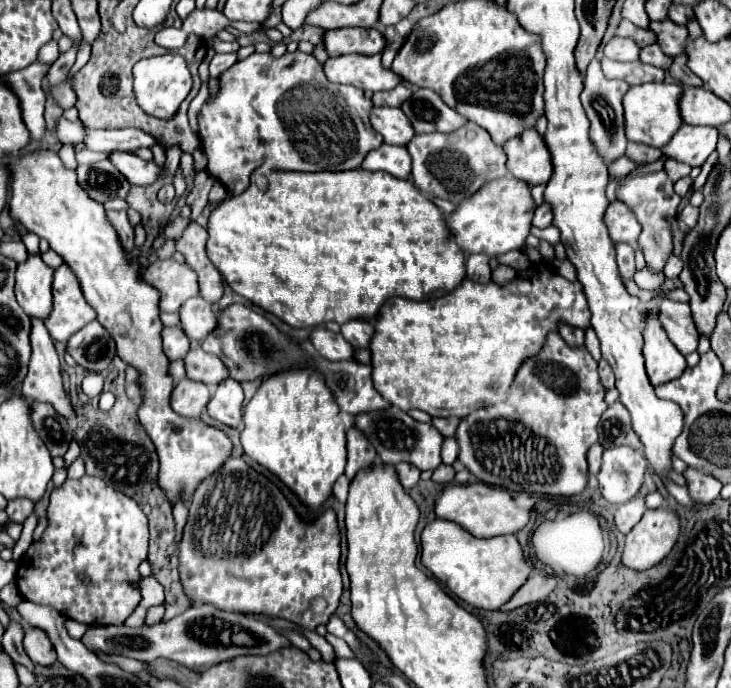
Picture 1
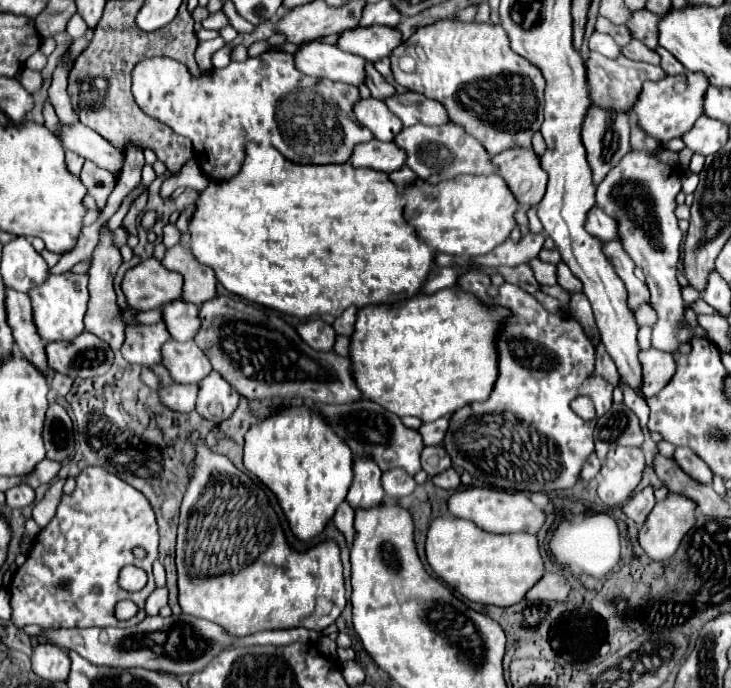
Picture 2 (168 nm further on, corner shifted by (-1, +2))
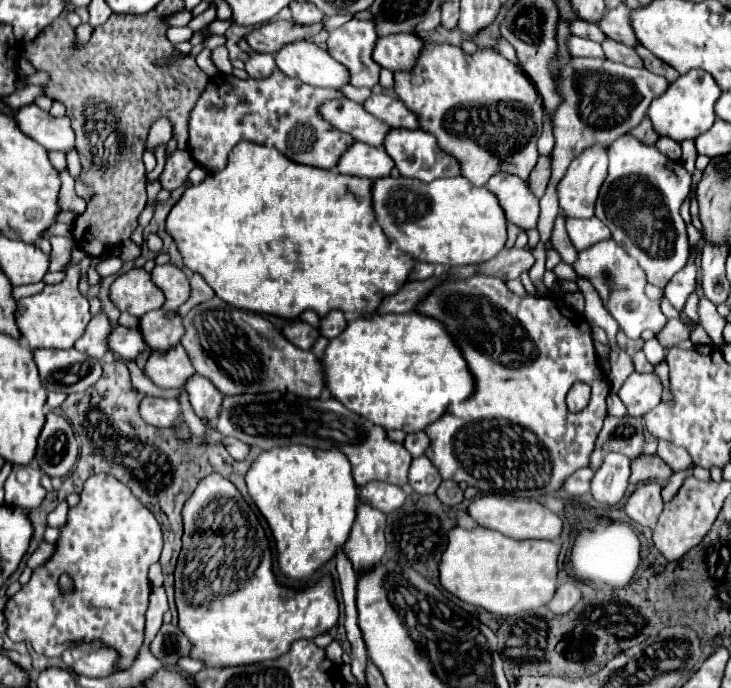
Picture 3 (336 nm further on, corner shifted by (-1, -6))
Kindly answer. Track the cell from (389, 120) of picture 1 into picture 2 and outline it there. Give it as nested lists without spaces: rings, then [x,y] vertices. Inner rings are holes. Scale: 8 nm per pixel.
[[[357,100],[353,112],[357,122],[367,126],[381,142],[391,142],[403,128],[401,120],[397,120],[397,116],[393,116],[393,112],[389,112],[389,108],[381,100]]]

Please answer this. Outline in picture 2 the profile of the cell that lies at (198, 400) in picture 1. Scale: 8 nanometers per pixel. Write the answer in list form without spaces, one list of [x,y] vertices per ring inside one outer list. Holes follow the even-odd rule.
[[[171,384],[159,390],[159,400],[173,412],[193,412],[199,388],[195,384]]]

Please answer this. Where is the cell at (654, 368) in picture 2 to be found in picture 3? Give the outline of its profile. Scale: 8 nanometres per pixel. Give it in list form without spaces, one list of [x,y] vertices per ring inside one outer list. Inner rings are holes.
[[[633,372],[619,390],[621,402],[631,416],[645,416],[661,402],[663,382],[655,372]]]

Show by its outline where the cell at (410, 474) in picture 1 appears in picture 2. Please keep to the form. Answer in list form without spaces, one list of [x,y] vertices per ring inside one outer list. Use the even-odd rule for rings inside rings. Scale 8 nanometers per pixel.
[[[395,468],[395,470],[389,470],[381,476],[381,484],[383,484],[383,490],[385,490],[385,496],[389,500],[399,500],[407,494],[411,494],[415,490],[415,480],[405,474],[401,468]]]

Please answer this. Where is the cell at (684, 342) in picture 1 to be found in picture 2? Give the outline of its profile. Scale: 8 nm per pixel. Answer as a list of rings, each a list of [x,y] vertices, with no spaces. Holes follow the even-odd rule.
[[[627,152],[615,168],[609,170],[605,180],[597,186],[595,200],[597,206],[617,220],[617,234],[637,266],[641,266],[647,288],[651,292],[651,306],[655,308],[659,320],[651,334],[651,344],[657,350],[673,352],[679,344],[691,340],[687,328],[679,328],[683,320],[685,302],[681,298],[681,286],[677,282],[677,262],[679,262],[679,244],[683,232],[675,216],[675,196],[681,192],[681,170],[659,162],[651,152]]]

